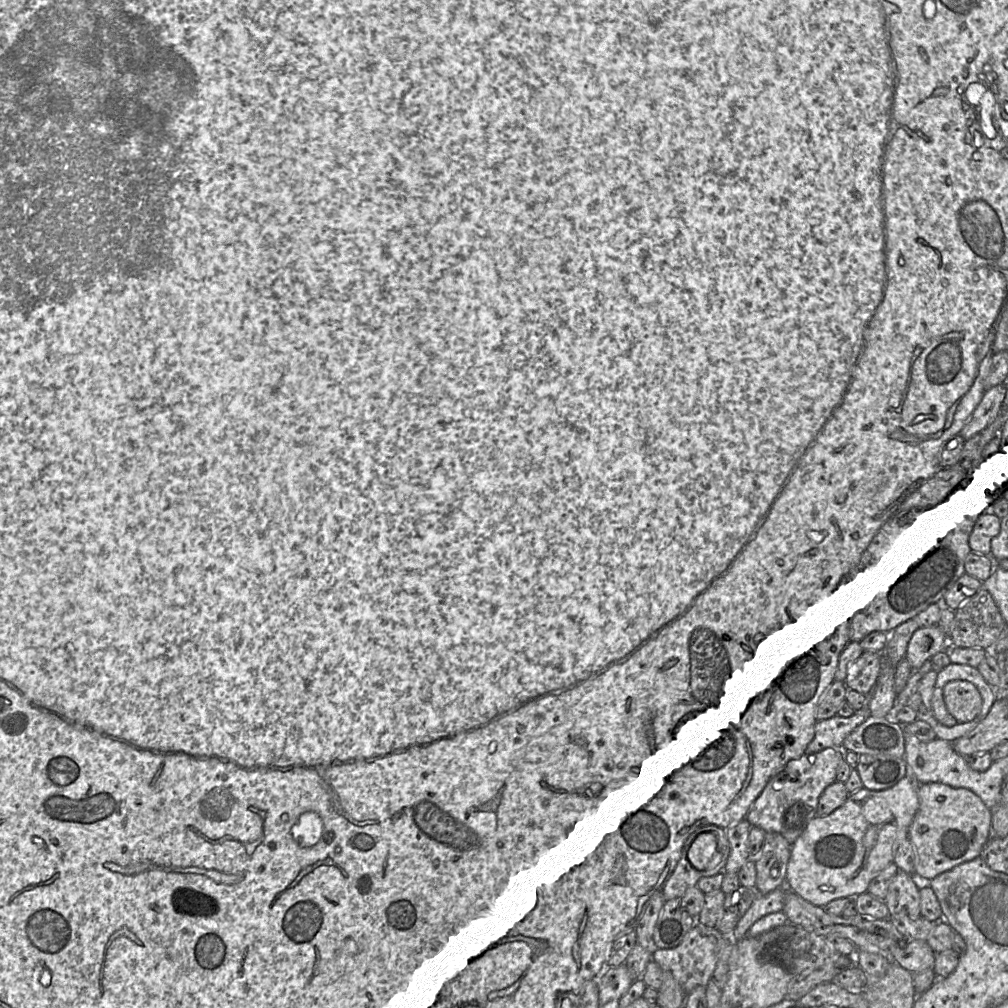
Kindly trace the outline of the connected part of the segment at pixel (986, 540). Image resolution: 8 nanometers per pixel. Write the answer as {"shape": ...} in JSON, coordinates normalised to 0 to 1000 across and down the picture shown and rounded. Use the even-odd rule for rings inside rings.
{"shape":[[[983,504],[972,506],[964,523],[961,542],[964,548],[974,551],[983,550],[983,536],[992,528],[993,515]]]}

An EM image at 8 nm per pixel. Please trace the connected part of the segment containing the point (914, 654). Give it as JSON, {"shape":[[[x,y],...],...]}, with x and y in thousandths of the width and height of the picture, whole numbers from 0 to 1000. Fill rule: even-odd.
{"shape":[[[931,620],[913,622],[901,637],[898,654],[906,665],[911,665],[918,656],[937,646],[939,640],[940,633]]]}

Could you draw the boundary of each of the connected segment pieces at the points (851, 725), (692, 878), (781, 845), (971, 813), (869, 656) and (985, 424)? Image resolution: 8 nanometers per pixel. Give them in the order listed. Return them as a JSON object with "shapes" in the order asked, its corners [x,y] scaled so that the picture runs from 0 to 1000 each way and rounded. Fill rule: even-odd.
{"shapes":[[[[858,700],[843,711],[828,709],[824,712],[811,715],[809,729],[799,743],[800,748],[808,748],[818,742],[834,742],[838,732],[862,710],[863,705]]],[[[688,825],[682,830],[674,854],[672,855],[668,866],[661,873],[656,882],[661,894],[669,891],[676,892],[684,880],[690,879],[694,871],[708,869],[718,865],[718,860],[724,846],[724,838],[720,839],[715,836],[715,843],[717,845],[715,854],[704,863],[694,864],[687,859],[682,850],[682,844],[689,831]]],[[[760,825],[754,847],[746,852],[750,860],[752,887],[762,887],[771,881],[780,881],[781,859],[785,837],[775,827]]],[[[932,776],[911,781],[912,802],[902,820],[908,842],[907,868],[923,874],[947,859],[973,849],[984,829],[983,804],[963,784]]],[[[856,646],[840,664],[837,676],[840,683],[863,688],[875,663],[875,648]]],[[[989,382],[977,388],[974,397],[952,430],[957,438],[972,433],[988,417],[997,392],[997,382]]]]}

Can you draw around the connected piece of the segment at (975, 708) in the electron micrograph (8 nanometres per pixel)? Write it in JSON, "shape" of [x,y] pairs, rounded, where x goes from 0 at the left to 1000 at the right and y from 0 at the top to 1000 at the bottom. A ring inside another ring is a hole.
{"shape":[[[943,675],[936,683],[936,693],[941,707],[950,717],[966,714],[974,703],[974,691],[959,675]]]}

